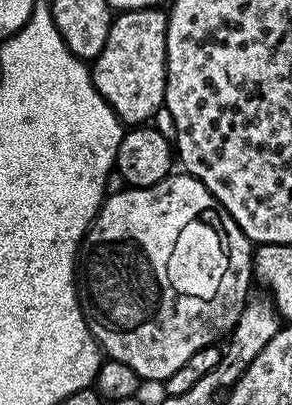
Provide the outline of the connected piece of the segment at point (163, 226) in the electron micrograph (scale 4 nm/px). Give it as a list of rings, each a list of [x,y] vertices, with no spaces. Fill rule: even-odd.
[[[186,171],[172,172],[171,176],[153,187],[144,189],[128,187],[120,194],[104,197],[102,207],[91,220],[91,228],[87,230],[87,236],[79,246],[77,258],[79,306],[83,318],[87,320],[89,331],[94,335],[100,350],[110,360],[125,363],[125,367],[133,367],[135,374],[144,382],[166,382],[167,377],[173,375],[173,371],[177,371],[181,363],[187,362],[192,355],[197,355],[197,351],[216,344],[220,340],[218,337],[226,338],[238,323],[241,311],[247,306],[248,296],[252,292],[251,281],[253,285],[253,242],[243,234],[241,227],[237,227],[237,223],[231,218],[229,211],[221,207],[219,200]]]

